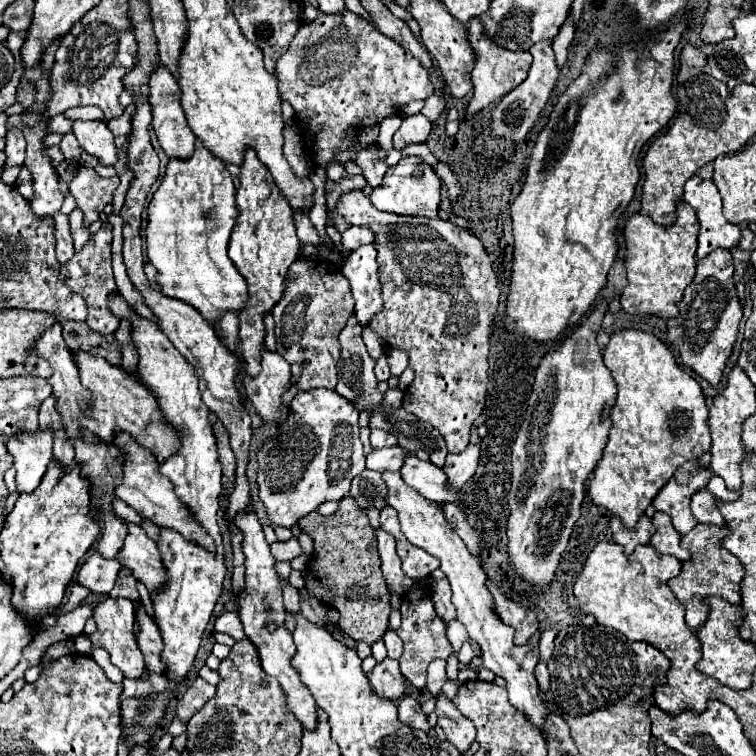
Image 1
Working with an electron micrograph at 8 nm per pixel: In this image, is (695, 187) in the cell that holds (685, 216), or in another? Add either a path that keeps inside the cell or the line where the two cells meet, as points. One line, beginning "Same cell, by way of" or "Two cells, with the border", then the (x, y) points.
Two cells, with the border (681, 201), (687, 202), (696, 211), (696, 216), (698, 217), (699, 232), (697, 235), (697, 259)

